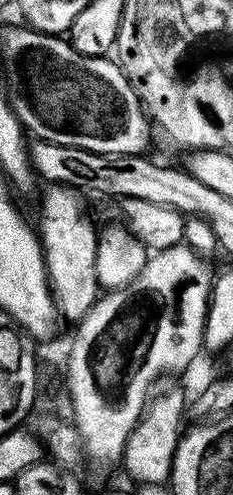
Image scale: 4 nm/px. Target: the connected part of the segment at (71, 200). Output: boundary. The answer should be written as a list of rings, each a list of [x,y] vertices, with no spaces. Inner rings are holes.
[[[50,182],[41,197],[41,219],[37,231],[45,255],[50,288],[62,318],[77,323],[94,305],[101,288],[96,278],[96,257],[99,236],[83,205],[84,196],[70,185]]]

